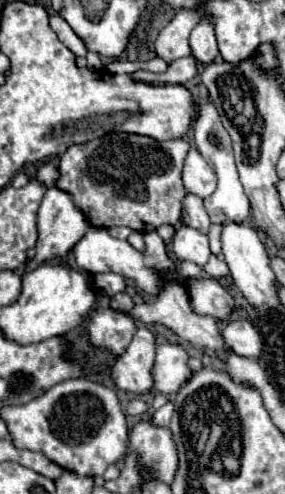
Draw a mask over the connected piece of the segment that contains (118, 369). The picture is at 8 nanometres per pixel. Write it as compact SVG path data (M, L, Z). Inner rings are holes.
M138 328L134 340L130 342L124 356L114 360L110 374L120 390L146 394L154 386L154 358L156 358L156 340L148 328Z

